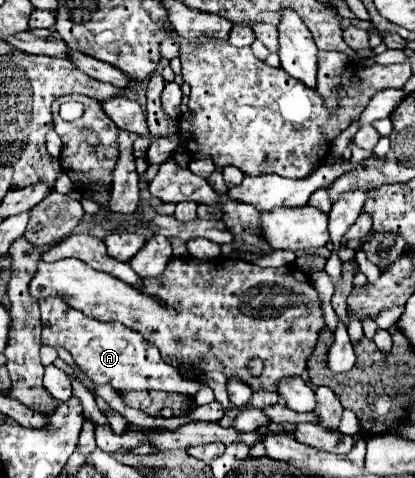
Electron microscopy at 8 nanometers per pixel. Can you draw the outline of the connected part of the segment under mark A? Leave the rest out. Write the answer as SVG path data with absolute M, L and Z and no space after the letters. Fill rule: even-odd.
M40 298L42 312L42 342L48 346L64 346L76 366L94 382L94 384L112 384L116 392L126 390L166 390L182 392L194 396L205 384L199 380L182 378L178 368L164 364L160 352L154 344L146 342L144 336L136 330L130 330L124 324L112 322L102 324L86 318L82 312L70 308L60 298Z

